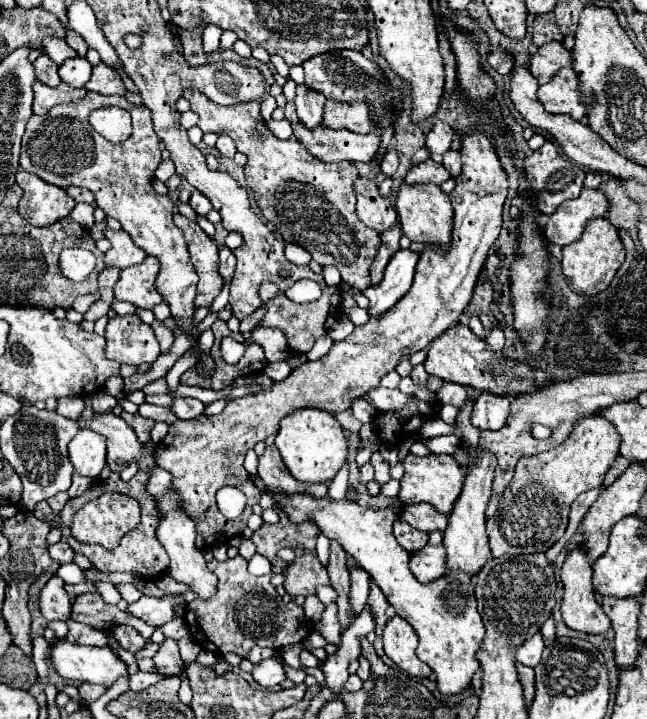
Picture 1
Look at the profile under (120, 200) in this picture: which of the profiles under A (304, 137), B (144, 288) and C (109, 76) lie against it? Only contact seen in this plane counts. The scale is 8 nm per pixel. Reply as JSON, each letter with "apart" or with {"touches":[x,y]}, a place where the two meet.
{"A":"apart","B":{"touches":[157,274]},"C":{"touches":[105,95]}}

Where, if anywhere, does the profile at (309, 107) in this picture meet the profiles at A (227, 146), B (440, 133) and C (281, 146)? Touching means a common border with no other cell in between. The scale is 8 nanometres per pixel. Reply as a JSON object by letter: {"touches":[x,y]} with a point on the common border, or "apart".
{"A":"apart","B":"apart","C":"apart"}

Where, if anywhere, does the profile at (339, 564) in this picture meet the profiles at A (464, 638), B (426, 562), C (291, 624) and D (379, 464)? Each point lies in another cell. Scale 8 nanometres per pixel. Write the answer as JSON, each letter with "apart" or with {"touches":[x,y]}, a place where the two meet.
{"A":{"touches":[341,546]},"B":"apart","C":"apart","D":"apart"}

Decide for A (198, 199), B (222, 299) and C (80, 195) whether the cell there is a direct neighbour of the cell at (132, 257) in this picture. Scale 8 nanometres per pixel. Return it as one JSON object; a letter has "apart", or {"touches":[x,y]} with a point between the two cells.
{"A":"apart","B":"apart","C":"apart"}

